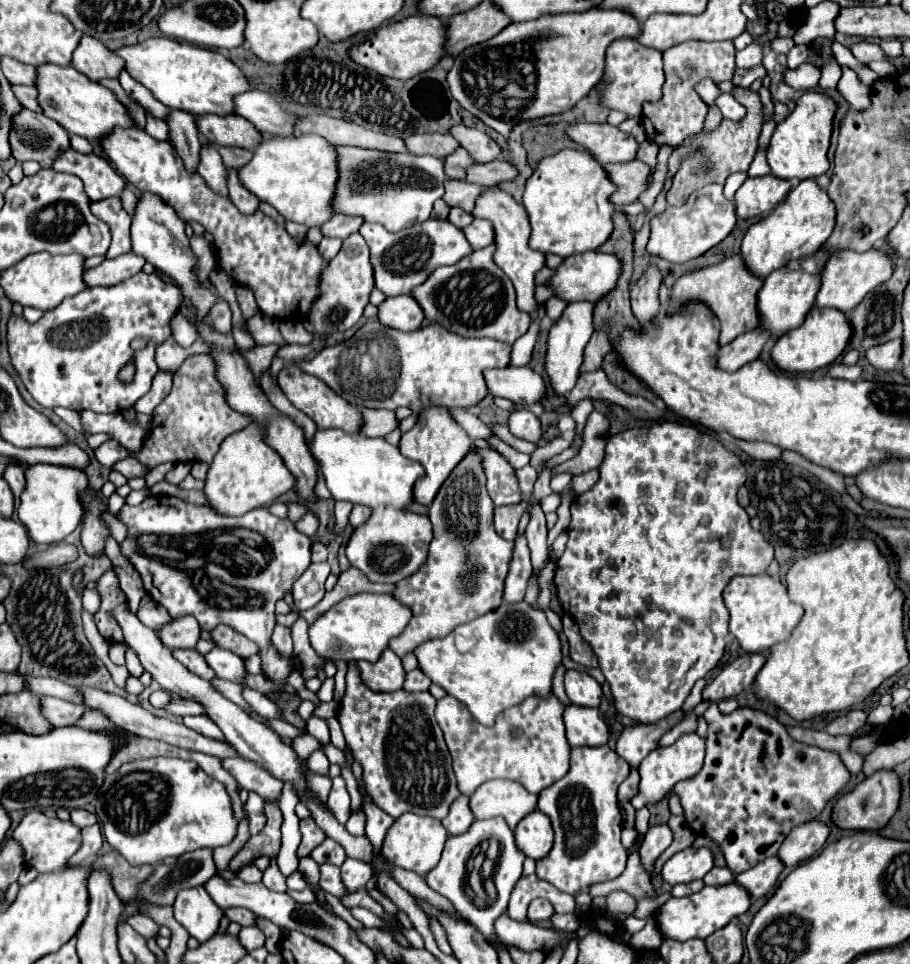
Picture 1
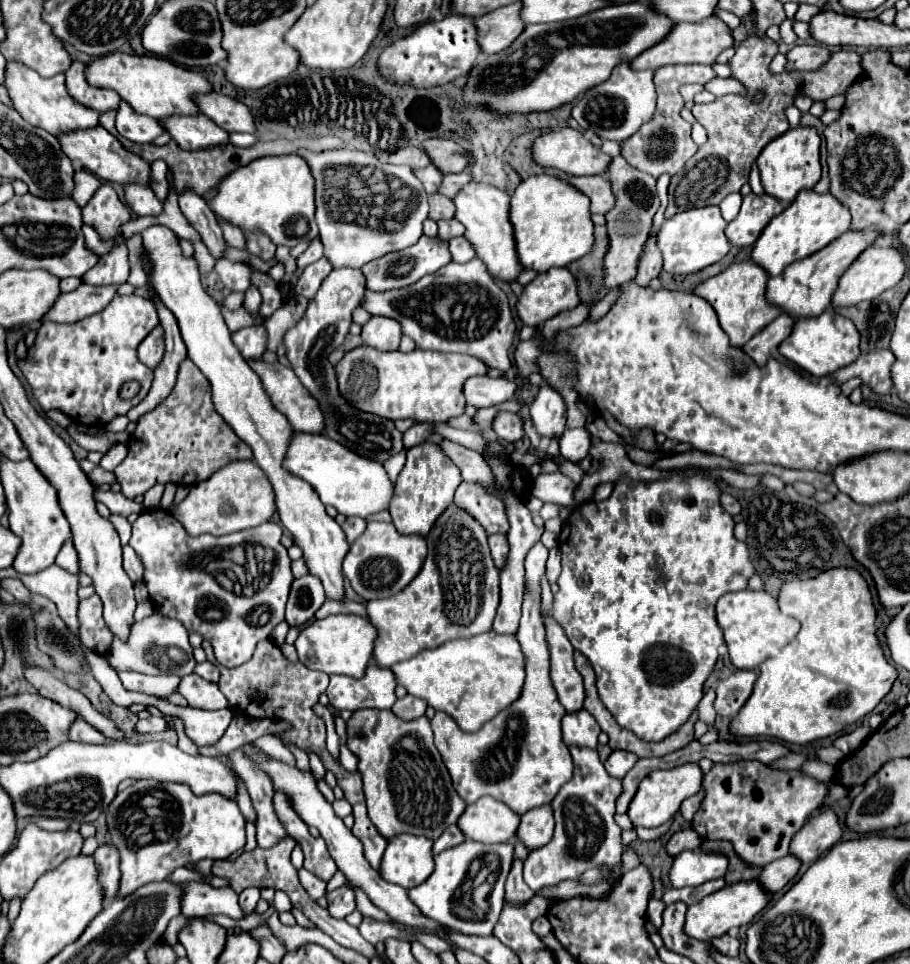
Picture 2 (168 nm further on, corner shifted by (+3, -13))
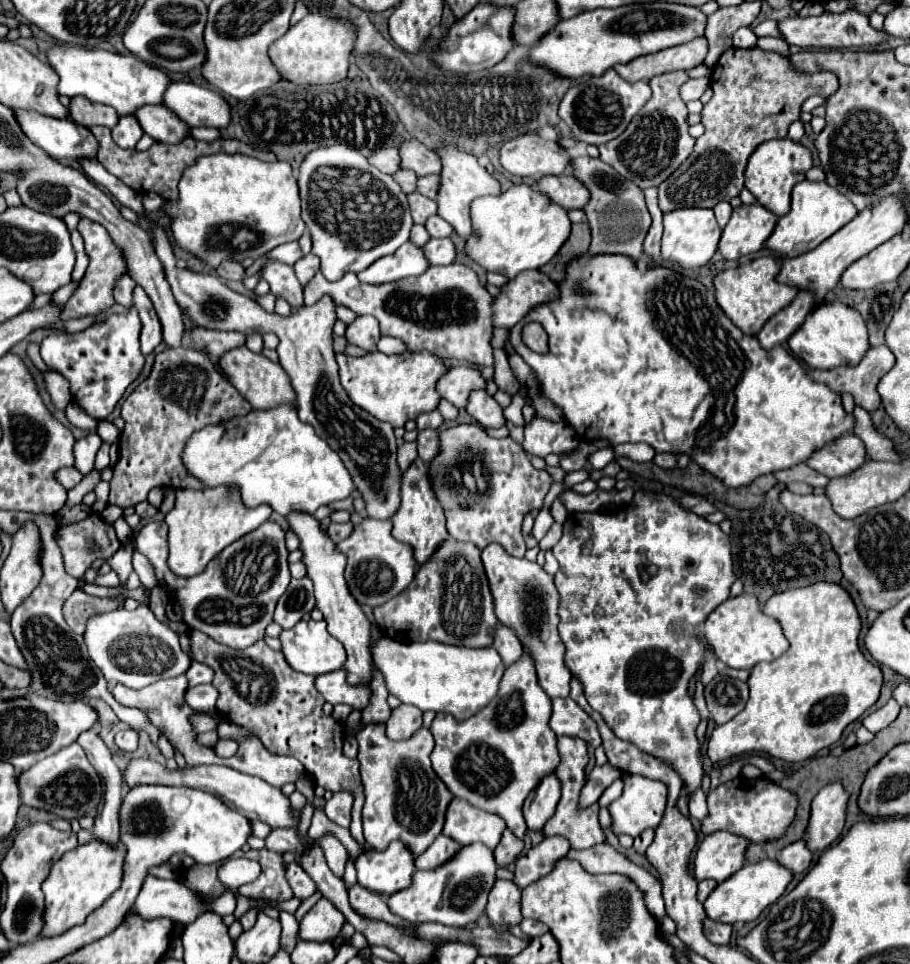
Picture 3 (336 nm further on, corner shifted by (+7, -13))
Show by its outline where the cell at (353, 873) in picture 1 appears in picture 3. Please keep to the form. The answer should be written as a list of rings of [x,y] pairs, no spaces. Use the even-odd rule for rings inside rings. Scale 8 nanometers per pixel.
[[[322,897],[300,921],[298,937],[306,941],[320,941],[320,943],[328,941],[340,933],[344,921],[346,919],[336,909],[336,905],[332,905],[332,901],[328,901],[326,897]]]

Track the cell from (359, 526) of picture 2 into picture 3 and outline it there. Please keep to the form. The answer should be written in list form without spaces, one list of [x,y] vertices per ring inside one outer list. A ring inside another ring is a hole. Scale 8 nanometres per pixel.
[[[330,523],[330,527],[328,527],[328,535],[332,537],[334,543],[340,543],[340,541],[344,541],[344,539],[352,533],[352,529],[354,529],[354,523],[344,523],[344,525]]]

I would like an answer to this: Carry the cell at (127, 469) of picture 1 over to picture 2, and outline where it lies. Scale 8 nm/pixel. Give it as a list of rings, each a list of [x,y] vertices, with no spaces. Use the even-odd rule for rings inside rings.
[[[102,467],[92,469],[92,473],[86,473],[86,477],[88,477],[88,481],[92,481],[92,485],[96,485],[96,487],[100,487],[100,485],[112,485],[112,483],[116,481],[114,473],[104,471]]]

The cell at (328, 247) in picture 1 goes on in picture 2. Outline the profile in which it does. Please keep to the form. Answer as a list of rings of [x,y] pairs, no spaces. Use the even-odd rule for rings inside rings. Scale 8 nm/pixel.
[[[318,259],[316,263],[312,263],[312,265],[308,265],[304,271],[302,271],[302,275],[300,275],[300,279],[298,279],[298,285],[296,285],[296,293],[300,293],[300,295],[304,295],[304,297],[308,297],[308,299],[312,299],[314,295],[316,295],[316,291],[318,291],[318,287],[320,287],[320,283],[328,277],[328,273],[332,271],[332,265],[328,263],[328,259]]]

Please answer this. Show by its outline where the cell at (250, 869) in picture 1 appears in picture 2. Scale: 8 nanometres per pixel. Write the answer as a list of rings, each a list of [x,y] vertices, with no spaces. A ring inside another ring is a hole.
[[[244,889],[244,893],[240,893],[240,907],[244,909],[244,917],[254,913],[256,909],[256,903],[260,899],[260,889]]]

